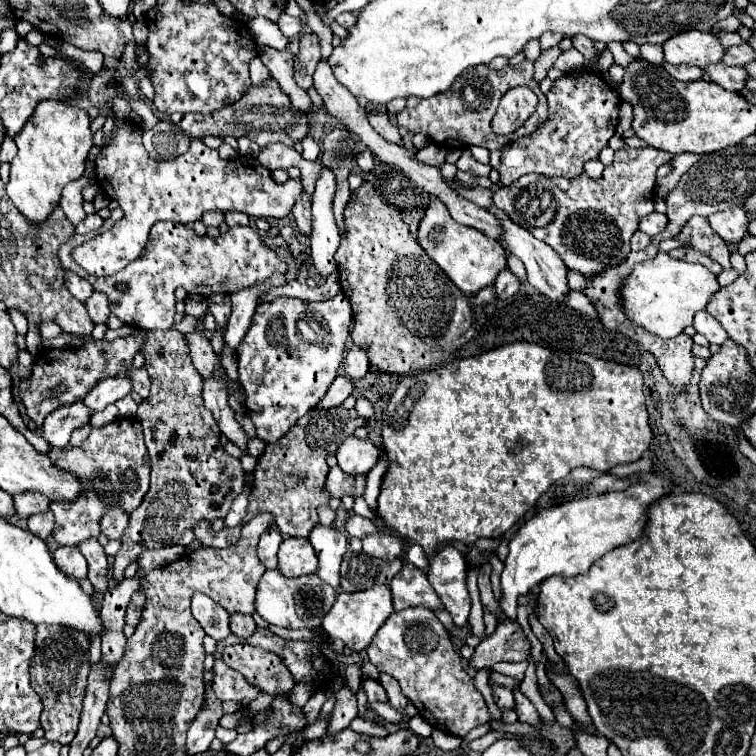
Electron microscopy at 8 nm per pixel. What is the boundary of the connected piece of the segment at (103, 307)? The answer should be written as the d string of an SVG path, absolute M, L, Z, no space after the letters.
M100 293L90 295L90 299L86 301L86 309L88 309L92 323L106 323L110 317L108 299L104 299L104 295L100 295Z

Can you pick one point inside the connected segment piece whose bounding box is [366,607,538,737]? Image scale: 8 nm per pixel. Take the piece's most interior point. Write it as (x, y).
(413, 646)

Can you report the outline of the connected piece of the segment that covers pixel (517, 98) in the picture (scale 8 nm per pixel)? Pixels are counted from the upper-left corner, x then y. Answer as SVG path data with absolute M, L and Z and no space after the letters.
M512 87L500 101L491 126L496 133L512 133L536 109L538 97L530 87Z

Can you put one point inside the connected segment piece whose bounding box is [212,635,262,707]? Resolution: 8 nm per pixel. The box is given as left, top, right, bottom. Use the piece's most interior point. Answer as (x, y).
(228, 686)

